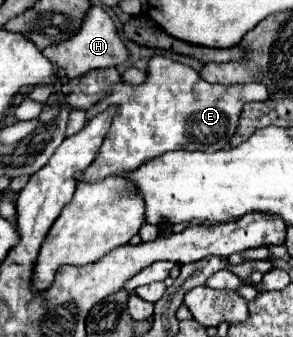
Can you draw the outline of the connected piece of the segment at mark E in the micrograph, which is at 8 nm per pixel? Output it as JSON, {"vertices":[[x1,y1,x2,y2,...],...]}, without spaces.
{"vertices":[[156,55,150,59,148,79,142,85,130,87,130,85,118,83,92,111,88,111,88,113,98,113,98,111,102,111,102,107,108,107,108,105,120,107,120,111,112,119,110,131,106,133,104,143,102,143,96,159,92,161,92,165,84,173,78,175,78,179,96,183,96,181,104,181,106,177,112,177,112,175,130,173,130,171,136,171,146,161,150,161,152,157,164,155,166,151,176,151,176,149,218,151,218,149,226,149,226,147,230,147,230,137,238,129,242,107,246,103,252,103,252,101,266,101,268,97,270,97,268,89,262,83,244,83,244,85,208,83,192,67,178,63,178,61,172,61,168,57]]}

